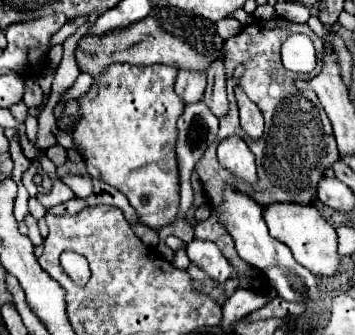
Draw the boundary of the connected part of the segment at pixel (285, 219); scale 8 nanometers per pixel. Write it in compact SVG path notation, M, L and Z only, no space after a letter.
M281 202L281 204L269 204L269 208L263 208L265 222L269 226L269 234L289 246L295 260L303 264L307 270L311 270L317 276L333 276L339 266L337 256L337 232L335 228L319 214L315 206L305 204L293 204L293 202Z

